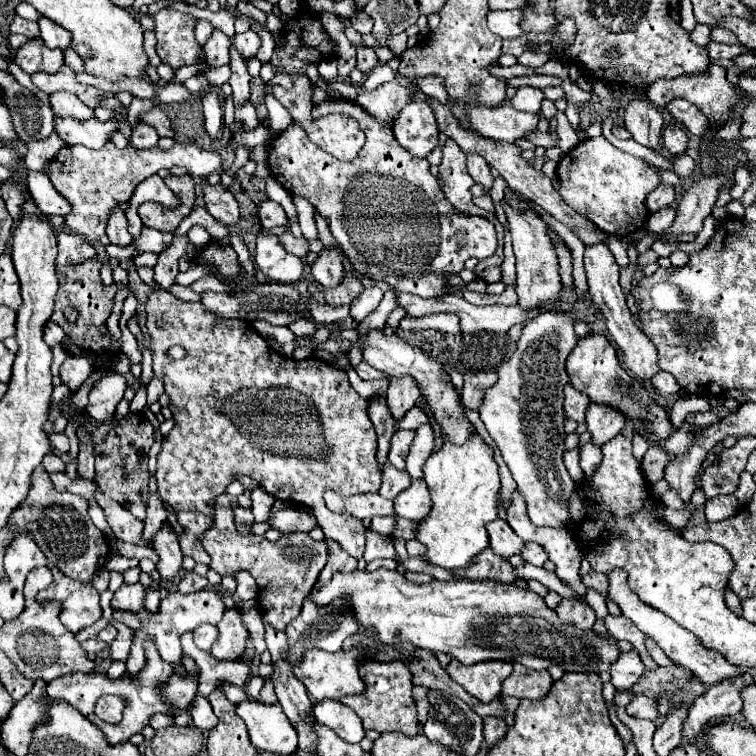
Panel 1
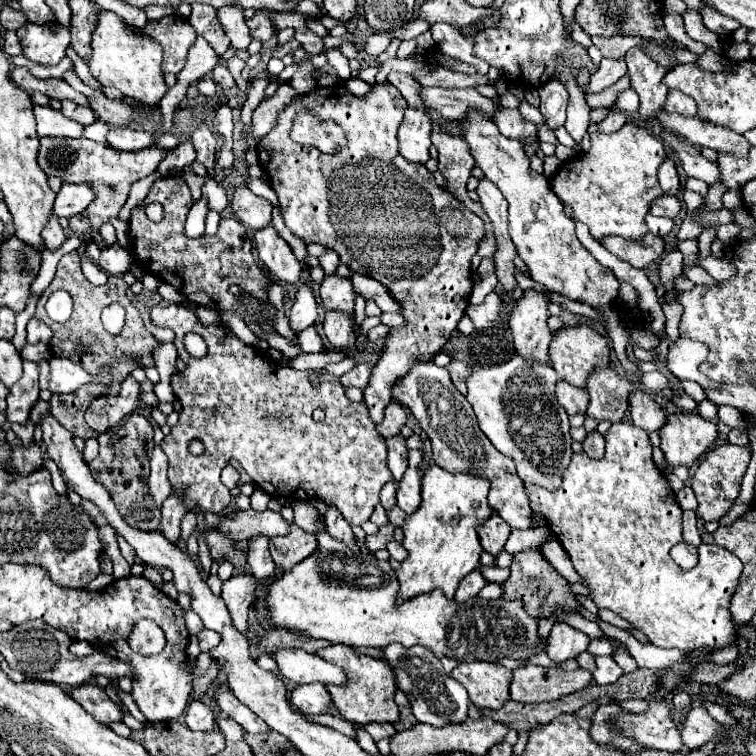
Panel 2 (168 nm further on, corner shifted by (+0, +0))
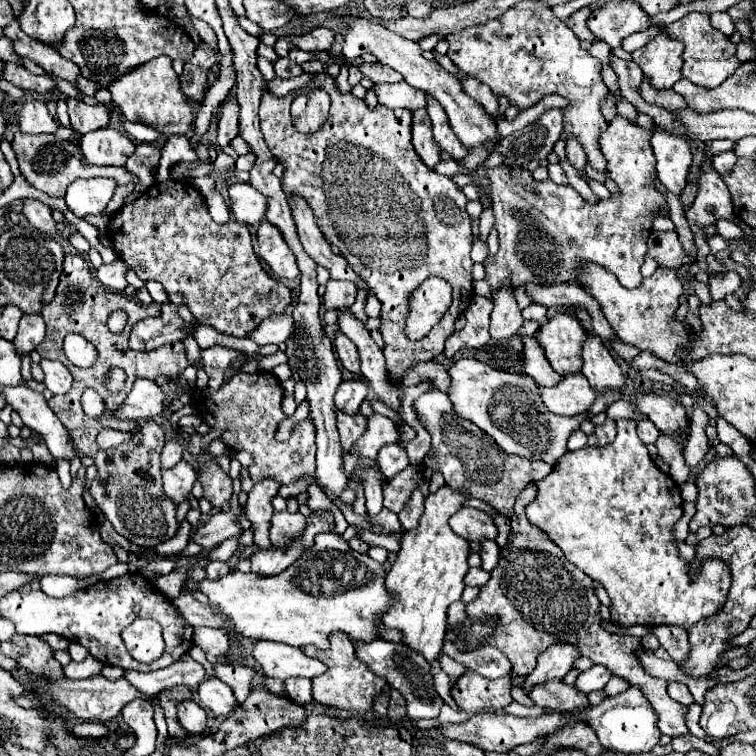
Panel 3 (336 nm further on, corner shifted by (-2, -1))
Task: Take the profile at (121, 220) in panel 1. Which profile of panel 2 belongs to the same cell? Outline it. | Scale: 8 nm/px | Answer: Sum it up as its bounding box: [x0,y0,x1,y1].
[99,244,131,274]

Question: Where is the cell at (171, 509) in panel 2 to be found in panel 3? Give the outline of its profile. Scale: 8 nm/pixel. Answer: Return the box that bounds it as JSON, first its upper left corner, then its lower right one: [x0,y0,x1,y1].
[161,461,197,503]

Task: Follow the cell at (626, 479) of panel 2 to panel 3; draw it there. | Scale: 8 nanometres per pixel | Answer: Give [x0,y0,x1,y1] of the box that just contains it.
[525,419,731,629]

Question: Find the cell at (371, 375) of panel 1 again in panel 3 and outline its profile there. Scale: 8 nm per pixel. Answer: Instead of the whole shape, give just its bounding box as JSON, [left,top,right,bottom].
[335,379,369,415]

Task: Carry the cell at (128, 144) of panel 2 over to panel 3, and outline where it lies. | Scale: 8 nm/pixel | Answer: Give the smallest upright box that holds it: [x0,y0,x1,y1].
[79,129,133,167]

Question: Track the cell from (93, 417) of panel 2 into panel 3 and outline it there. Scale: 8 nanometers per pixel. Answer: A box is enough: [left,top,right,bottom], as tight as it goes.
[115,379,165,421]

